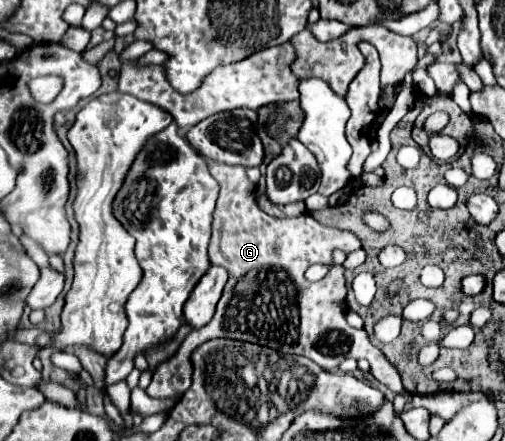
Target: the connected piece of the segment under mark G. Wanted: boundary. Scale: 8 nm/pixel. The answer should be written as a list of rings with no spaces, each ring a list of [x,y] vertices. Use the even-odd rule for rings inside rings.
[[[215,163],[211,167],[211,175],[219,181],[221,193],[213,213],[209,261],[225,267],[229,271],[229,281],[217,303],[213,319],[205,327],[193,329],[183,339],[177,353],[157,365],[147,393],[155,399],[181,397],[189,389],[193,373],[189,355],[195,347],[213,337],[231,337],[265,345],[281,353],[303,355],[325,371],[337,369],[347,357],[367,359],[373,367],[375,379],[393,393],[401,393],[401,375],[395,365],[387,361],[381,349],[371,345],[365,331],[353,329],[347,323],[345,311],[341,309],[341,303],[345,303],[347,297],[345,269],[343,265],[333,265],[331,253],[337,247],[343,251],[359,249],[361,241],[351,231],[325,227],[313,219],[313,211],[328,207],[328,198],[313,194],[305,201],[306,211],[299,217],[275,219],[259,209],[255,185],[247,179],[245,167]],[[315,263],[333,265],[333,269],[329,269],[321,281],[311,283],[305,279],[305,271]]]

